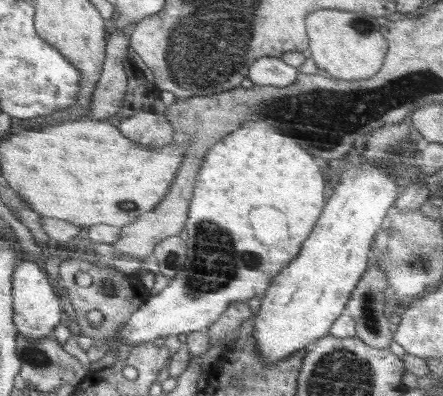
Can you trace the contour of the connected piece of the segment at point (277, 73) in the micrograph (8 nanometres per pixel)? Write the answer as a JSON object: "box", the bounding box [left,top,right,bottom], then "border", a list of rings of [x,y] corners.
{"box":[247,57,297,87],"border":[[[260,57],[247,71],[254,85],[285,87],[297,79],[297,68],[285,63],[280,57]]]}

